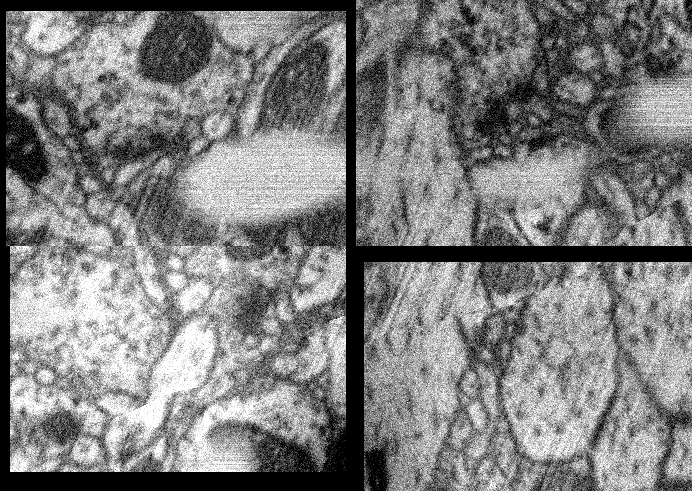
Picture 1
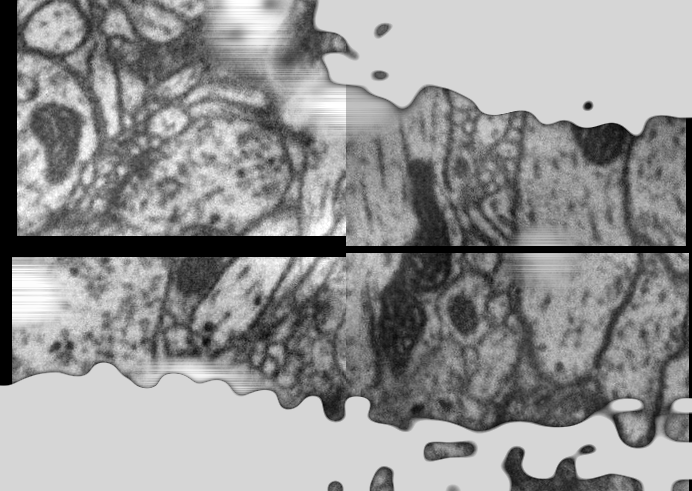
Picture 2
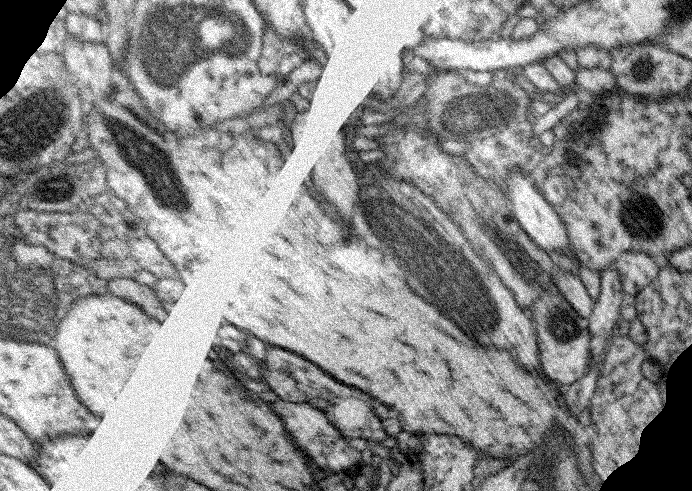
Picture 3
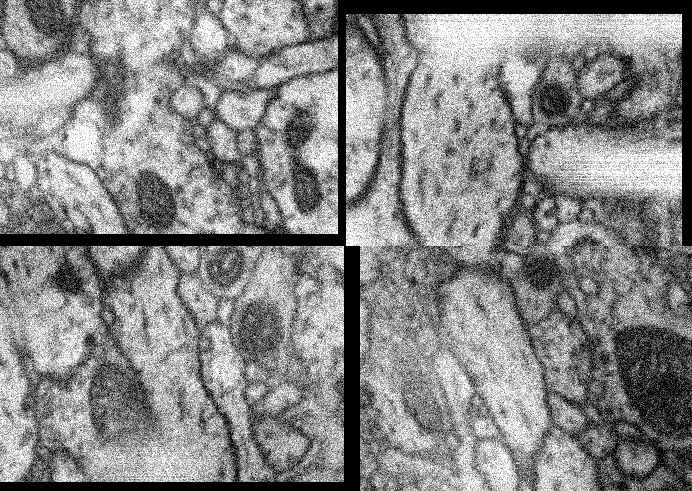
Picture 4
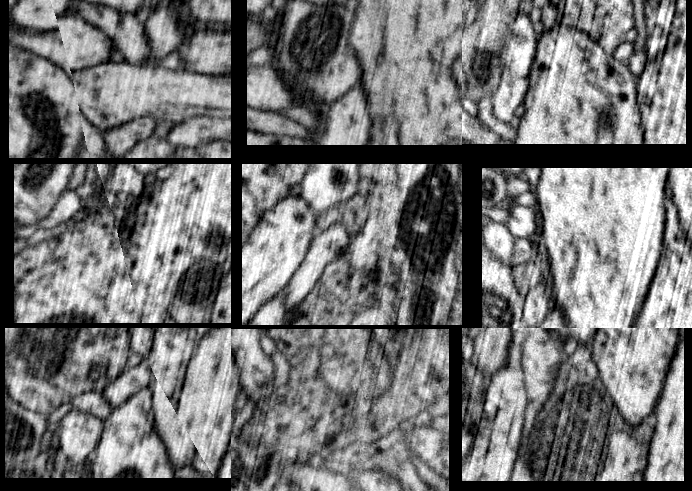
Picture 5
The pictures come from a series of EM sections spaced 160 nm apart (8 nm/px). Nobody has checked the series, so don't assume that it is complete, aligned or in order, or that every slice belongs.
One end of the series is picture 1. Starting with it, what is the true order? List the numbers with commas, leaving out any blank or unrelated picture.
1, 3, 2, 5, 4

